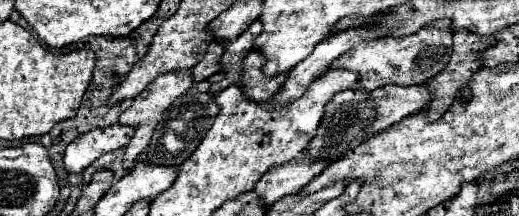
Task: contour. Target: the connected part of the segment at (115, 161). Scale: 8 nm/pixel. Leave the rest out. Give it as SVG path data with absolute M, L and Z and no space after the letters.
M122 148L122 150L114 150L112 154L104 154L104 156L100 156L92 166L88 166L88 168L82 172L82 176L84 176L84 184L90 182L90 178L92 178L94 172L104 170L104 168L112 170L116 178L126 176L130 170L124 170L124 166L122 166L122 156L124 156L124 148Z

